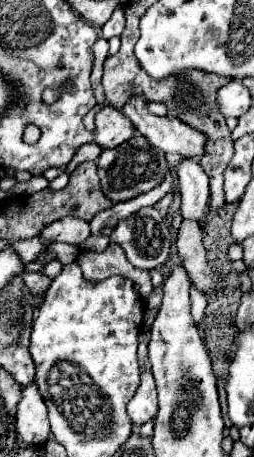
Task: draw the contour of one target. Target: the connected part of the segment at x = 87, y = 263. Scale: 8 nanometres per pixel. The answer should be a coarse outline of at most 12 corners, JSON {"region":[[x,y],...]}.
{"region":[[110,242],[104,252],[78,252],[86,280],[112,274],[132,278],[142,298],[154,290],[150,272],[134,268],[122,248]]}

